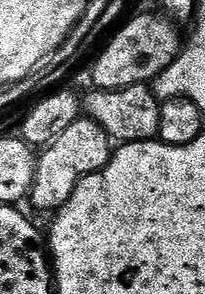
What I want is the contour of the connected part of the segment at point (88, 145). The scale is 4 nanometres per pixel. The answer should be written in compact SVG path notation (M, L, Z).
M80 117L73 121L48 147L42 148L35 164L35 176L29 192L29 203L39 211L54 213L69 201L73 189L85 177L100 171L111 160L113 154L113 140L107 136L105 129L97 125L97 121Z

